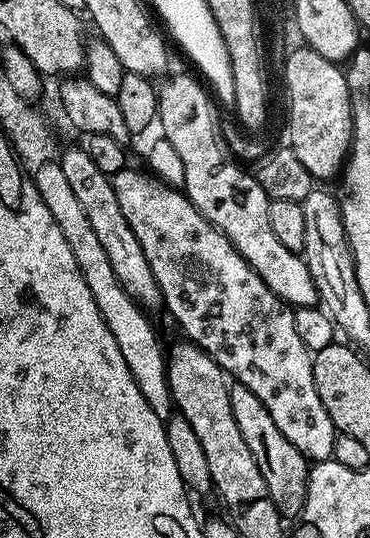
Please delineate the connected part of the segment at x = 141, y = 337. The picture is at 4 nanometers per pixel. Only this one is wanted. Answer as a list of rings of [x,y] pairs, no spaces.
[[[51,160],[42,164],[36,173],[31,175],[30,181],[38,188],[42,204],[50,208],[50,216],[54,216],[58,228],[62,228],[62,236],[66,236],[66,244],[70,244],[70,252],[74,252],[74,260],[82,272],[82,280],[86,280],[86,288],[90,288],[90,296],[94,296],[94,304],[98,304],[98,312],[102,312],[102,320],[106,320],[106,328],[110,328],[110,336],[118,340],[118,352],[122,352],[122,360],[126,360],[126,368],[130,368],[130,376],[134,376],[138,392],[146,396],[146,404],[154,408],[158,417],[165,420],[171,418],[174,405],[168,387],[165,347],[160,347],[160,338],[156,335],[151,320],[147,318],[149,315],[118,284],[118,276],[114,276],[114,268],[110,268],[106,251],[98,241],[89,218],[82,213],[59,161]]]

